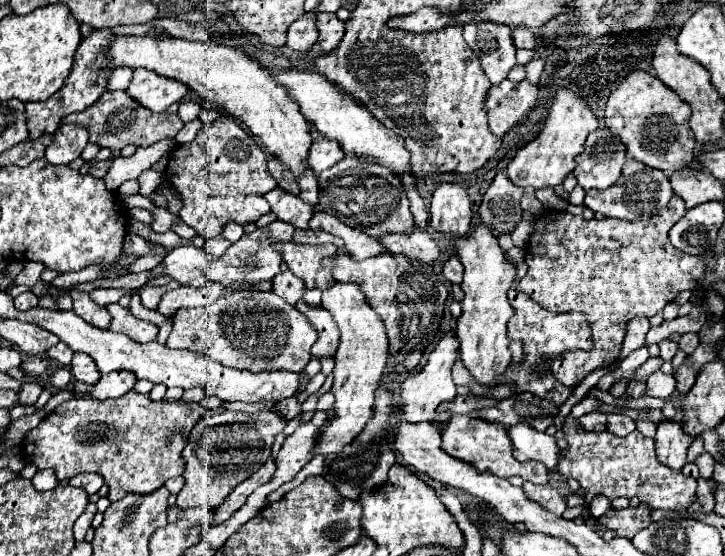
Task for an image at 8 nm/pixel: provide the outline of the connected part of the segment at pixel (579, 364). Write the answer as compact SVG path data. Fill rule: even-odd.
M678 196L672 198L668 208L660 210L658 216L644 220L644 222L626 222L618 218L604 218L604 220L584 220L582 216L574 216L570 212L546 212L544 218L538 216L532 224L532 234L526 244L526 264L528 272L522 280L516 282L516 290L528 294L536 300L542 308L552 312L582 312L588 316L588 324L592 328L592 350L566 350L562 358L552 362L552 370L562 384L576 386L580 380L596 368L602 368L618 358L622 340L626 334L626 322L634 316L648 316L652 318L658 314L668 302L676 298L682 290L696 290L700 288L698 278L704 276L704 262L700 256L690 256L676 248L672 248L668 240L668 230L684 216L686 208Z

